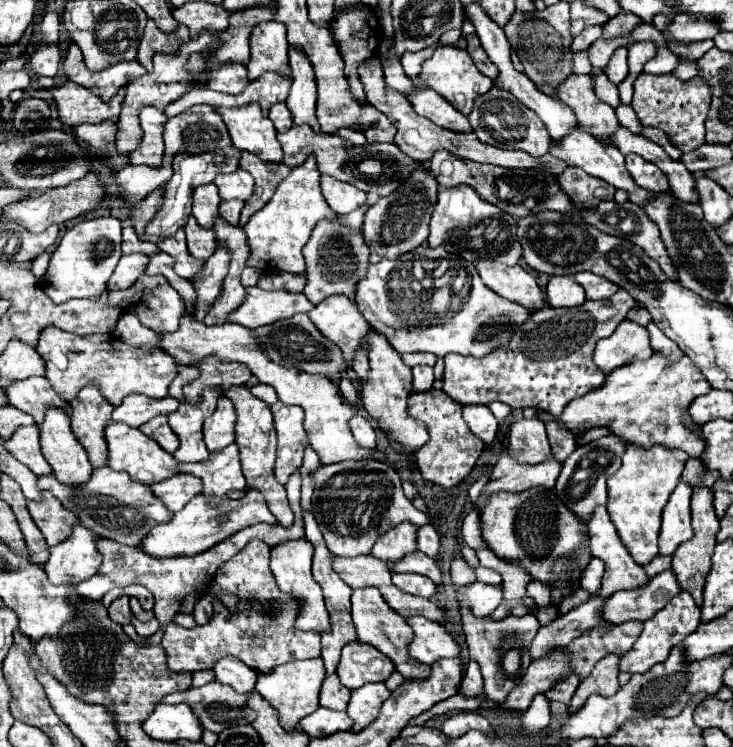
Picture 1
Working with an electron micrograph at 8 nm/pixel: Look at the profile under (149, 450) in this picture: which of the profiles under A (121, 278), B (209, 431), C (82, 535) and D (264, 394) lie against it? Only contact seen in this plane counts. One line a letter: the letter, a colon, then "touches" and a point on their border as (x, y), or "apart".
A: apart
B: apart
C: apart
D: apart

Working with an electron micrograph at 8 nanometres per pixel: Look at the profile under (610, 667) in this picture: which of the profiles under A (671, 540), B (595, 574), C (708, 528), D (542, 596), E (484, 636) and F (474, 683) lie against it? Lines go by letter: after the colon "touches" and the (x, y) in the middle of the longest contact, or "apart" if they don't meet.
A: apart
B: apart
C: apart
D: apart
E: apart
F: apart

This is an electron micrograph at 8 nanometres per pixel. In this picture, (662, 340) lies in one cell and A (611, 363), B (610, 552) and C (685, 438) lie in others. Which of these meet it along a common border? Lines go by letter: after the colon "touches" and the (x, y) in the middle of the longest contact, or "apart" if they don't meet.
A: touches (649, 338)
B: apart
C: touches (668, 356)

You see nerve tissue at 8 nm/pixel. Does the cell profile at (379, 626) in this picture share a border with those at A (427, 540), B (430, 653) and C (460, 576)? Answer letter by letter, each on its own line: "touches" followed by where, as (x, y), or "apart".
A: apart
B: touches (407, 644)
C: apart

